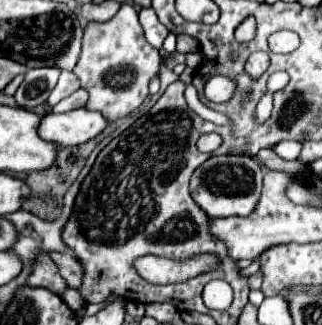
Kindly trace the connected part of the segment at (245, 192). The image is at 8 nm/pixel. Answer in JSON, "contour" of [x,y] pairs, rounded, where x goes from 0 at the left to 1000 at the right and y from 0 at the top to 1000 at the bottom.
{"contour":[[[683,477],[652,483],[627,502],[590,557],[596,612],[652,662],[652,668],[758,668],[795,643],[814,588],[820,520],[795,502],[795,489],[764,477]]]}

